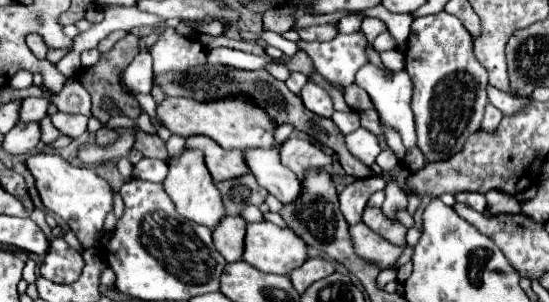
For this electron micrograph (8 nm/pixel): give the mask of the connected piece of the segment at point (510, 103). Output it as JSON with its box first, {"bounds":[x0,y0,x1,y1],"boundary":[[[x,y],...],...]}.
{"bounds":[488,86,530,116],"boundary":[[[488,86],[488,98],[490,98],[490,104],[496,106],[504,116],[514,116],[514,114],[518,114],[518,110],[522,110],[526,104],[530,104],[530,98],[506,94],[494,86]]]}

